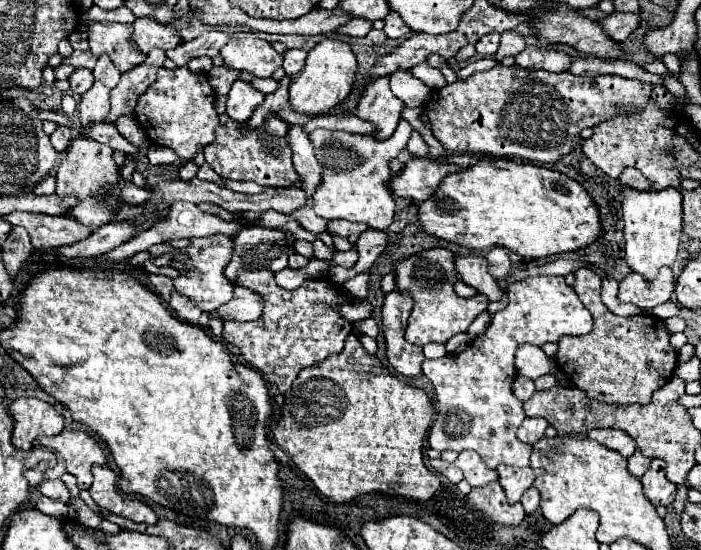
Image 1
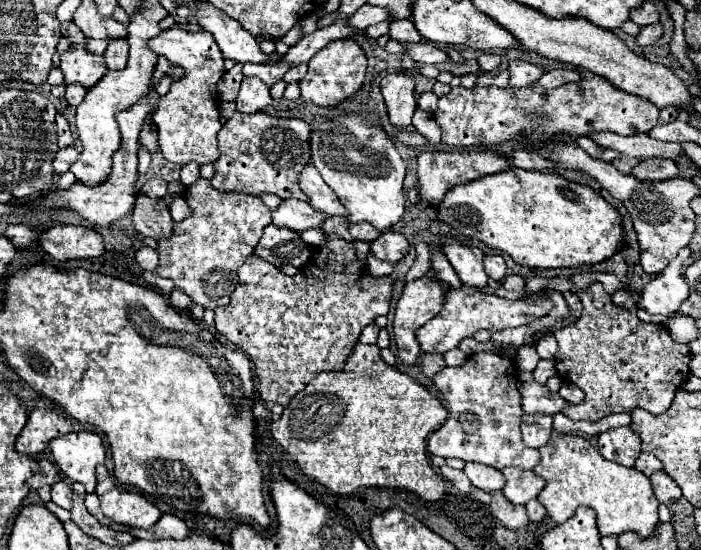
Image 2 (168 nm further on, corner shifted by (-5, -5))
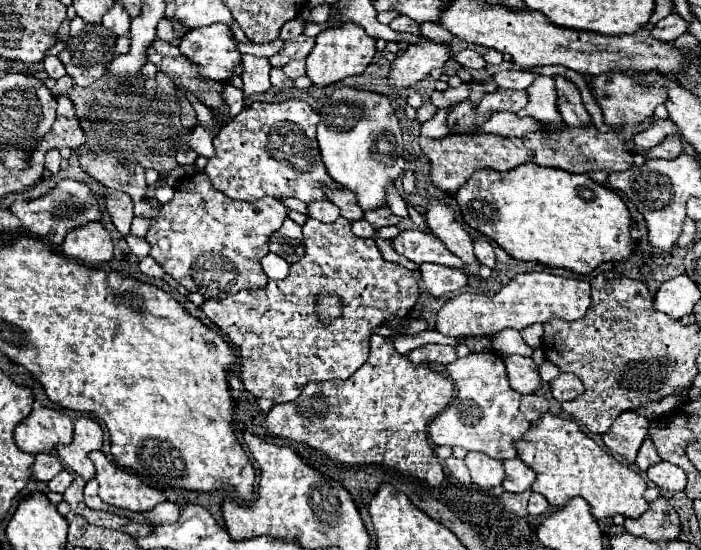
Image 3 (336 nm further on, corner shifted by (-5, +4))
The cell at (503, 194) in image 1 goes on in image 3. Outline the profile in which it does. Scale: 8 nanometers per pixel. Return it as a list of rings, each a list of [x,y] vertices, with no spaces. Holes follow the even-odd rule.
[[[523,163],[511,171],[481,169],[455,193],[455,199],[461,207],[463,221],[497,241],[497,245],[503,247],[513,259],[539,261],[587,275],[605,261],[627,259],[633,251],[633,241],[629,235],[631,217],[627,205],[615,191],[605,189],[587,175],[575,175],[537,163]]]

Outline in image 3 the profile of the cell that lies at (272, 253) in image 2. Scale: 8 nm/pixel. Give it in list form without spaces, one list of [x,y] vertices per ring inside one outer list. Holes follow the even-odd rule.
[[[287,217],[283,221],[281,229],[277,229],[269,237],[269,251],[281,255],[289,263],[295,263],[297,259],[301,259],[301,255],[305,251],[303,249],[303,233],[301,233],[301,227]]]

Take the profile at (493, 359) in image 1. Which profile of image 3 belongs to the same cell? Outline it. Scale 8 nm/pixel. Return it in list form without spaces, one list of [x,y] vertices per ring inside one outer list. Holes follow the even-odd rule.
[[[493,351],[471,353],[449,363],[445,373],[455,383],[455,397],[449,407],[429,423],[429,439],[435,445],[459,445],[467,451],[479,451],[499,461],[517,457],[515,443],[529,431],[529,423],[519,413],[521,395],[511,389],[503,359]]]

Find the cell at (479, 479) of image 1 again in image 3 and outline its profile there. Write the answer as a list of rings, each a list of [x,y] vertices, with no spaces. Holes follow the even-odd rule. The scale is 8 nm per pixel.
[[[467,453],[465,457],[465,465],[471,473],[473,483],[477,483],[481,489],[493,489],[499,487],[503,483],[503,463],[483,455],[483,453]]]

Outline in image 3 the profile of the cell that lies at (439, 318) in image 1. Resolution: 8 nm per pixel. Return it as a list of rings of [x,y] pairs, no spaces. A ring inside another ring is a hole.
[[[543,271],[521,273],[513,277],[499,293],[493,297],[481,293],[461,293],[449,299],[437,313],[435,331],[453,337],[469,337],[469,335],[493,335],[505,327],[525,329],[533,323],[545,323],[553,317],[575,321],[581,319],[591,303],[591,287],[589,281],[571,279],[563,275],[551,275]]]

